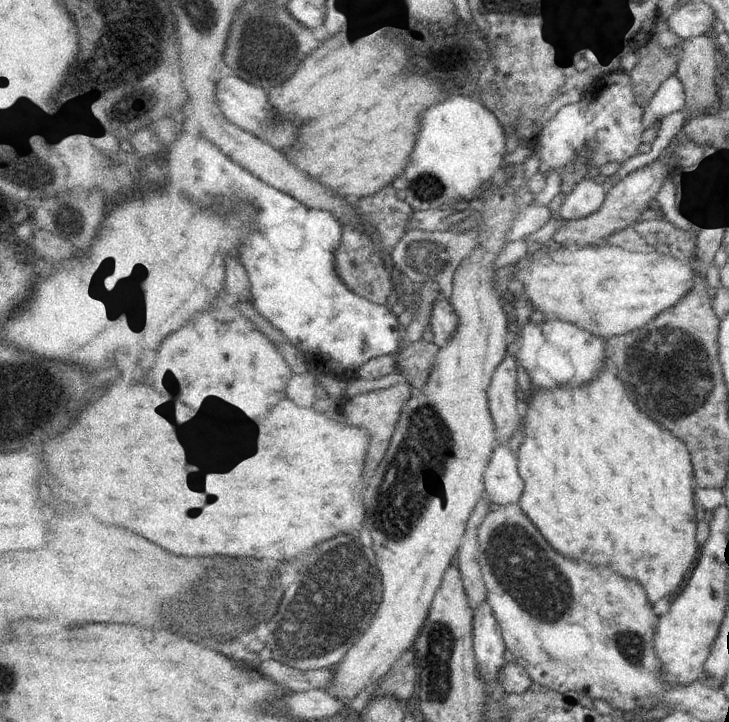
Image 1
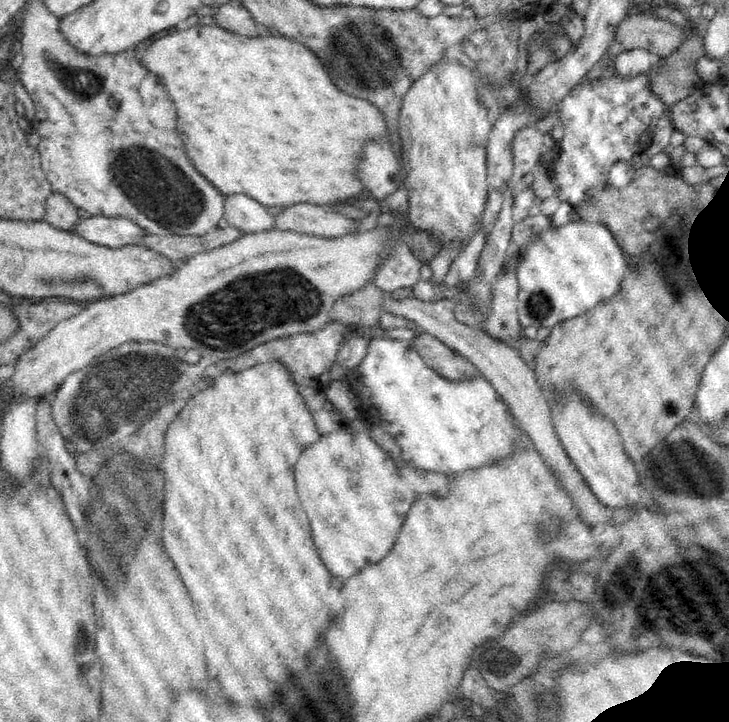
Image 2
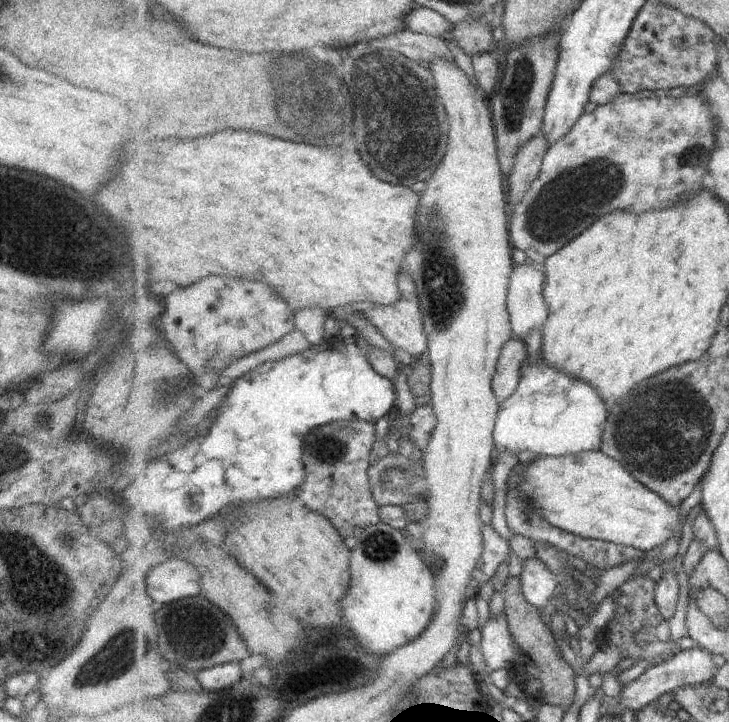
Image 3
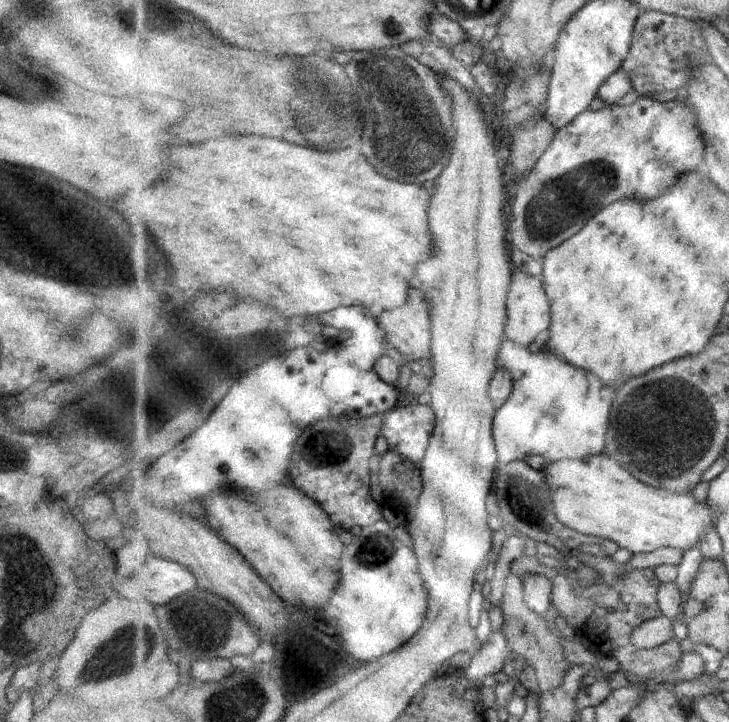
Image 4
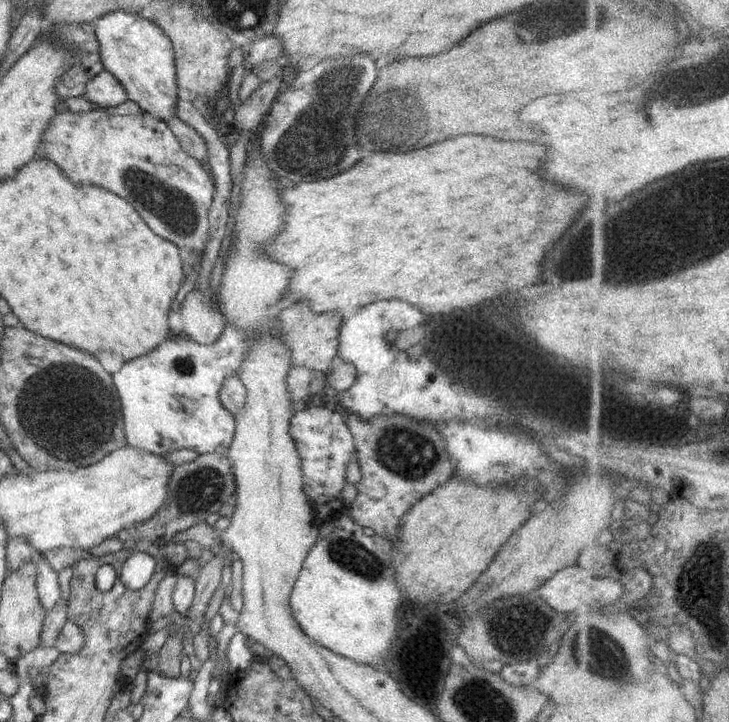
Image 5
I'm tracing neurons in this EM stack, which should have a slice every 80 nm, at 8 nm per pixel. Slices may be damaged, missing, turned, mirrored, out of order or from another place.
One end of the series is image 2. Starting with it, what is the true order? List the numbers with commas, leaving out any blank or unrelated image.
2, 1, 3, 4, 5

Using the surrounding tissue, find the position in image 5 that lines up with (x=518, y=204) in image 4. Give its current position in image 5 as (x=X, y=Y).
(x=208, y=207)

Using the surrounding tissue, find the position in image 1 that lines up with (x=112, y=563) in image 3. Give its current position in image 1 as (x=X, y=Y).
(x=172, y=100)

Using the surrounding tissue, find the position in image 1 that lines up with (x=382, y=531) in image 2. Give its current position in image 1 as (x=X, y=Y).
(x=194, y=338)

